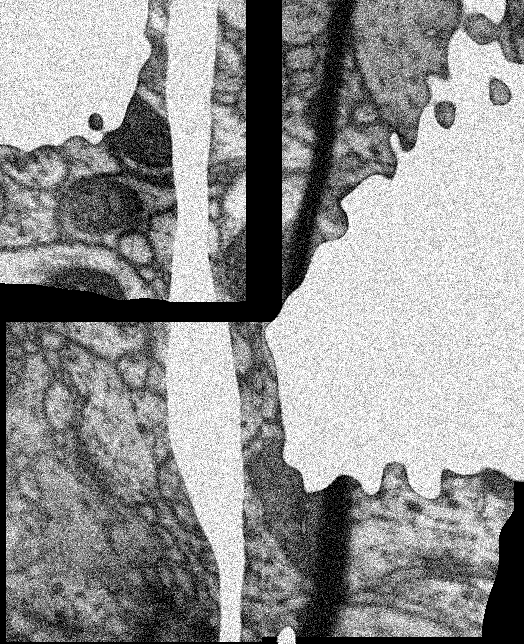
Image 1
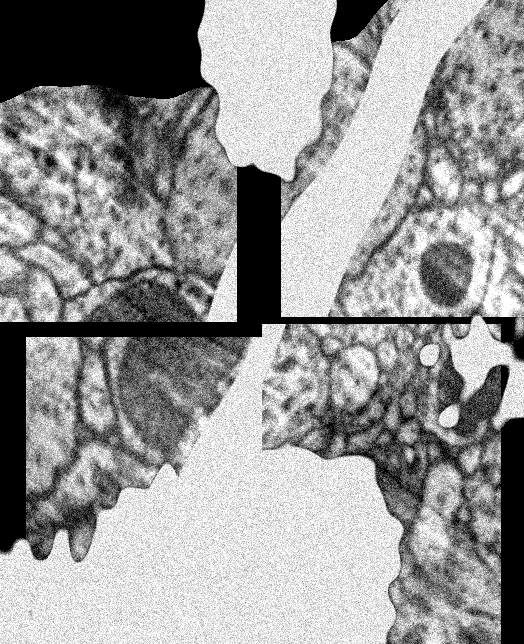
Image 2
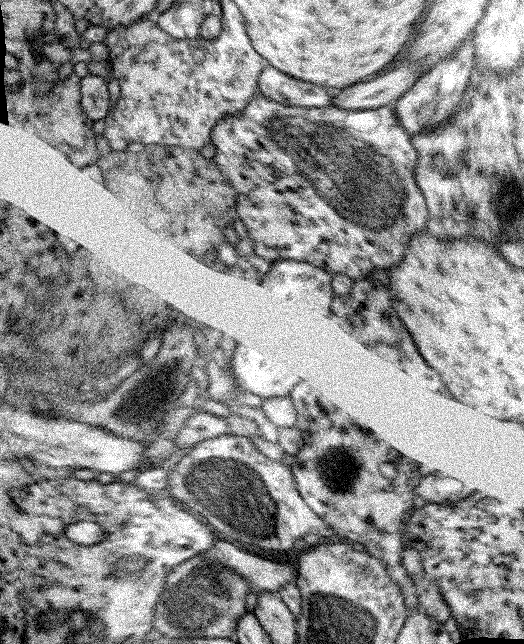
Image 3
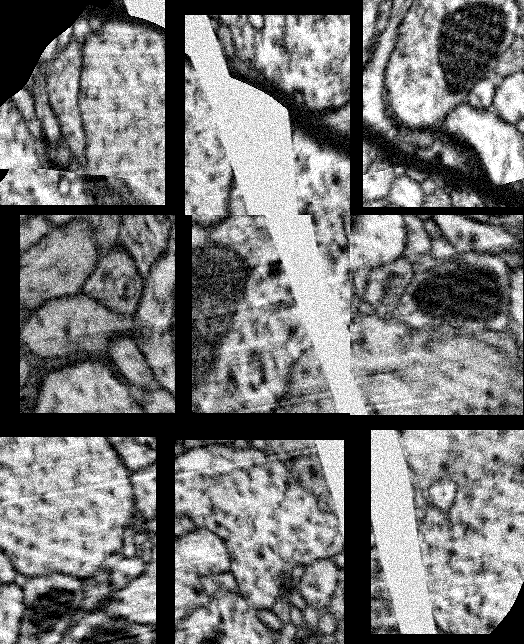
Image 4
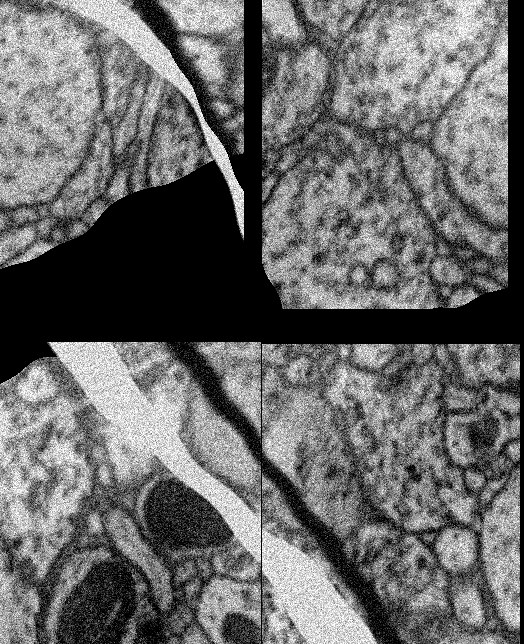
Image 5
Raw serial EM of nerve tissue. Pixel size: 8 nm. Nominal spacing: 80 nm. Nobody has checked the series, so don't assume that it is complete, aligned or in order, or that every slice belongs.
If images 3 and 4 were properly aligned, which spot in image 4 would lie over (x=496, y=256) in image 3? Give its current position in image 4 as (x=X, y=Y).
(x=95, y=155)

